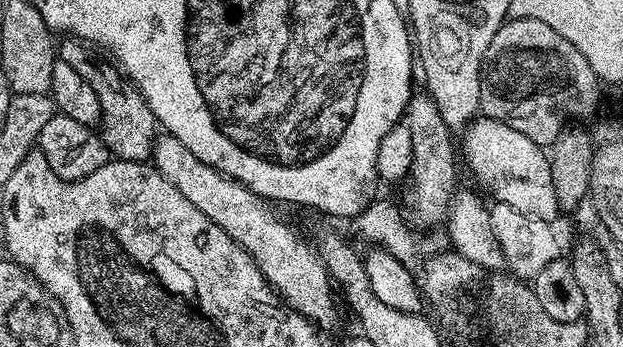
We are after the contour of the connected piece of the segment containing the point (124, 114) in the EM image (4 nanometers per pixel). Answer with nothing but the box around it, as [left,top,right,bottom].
[56,40,156,162]

